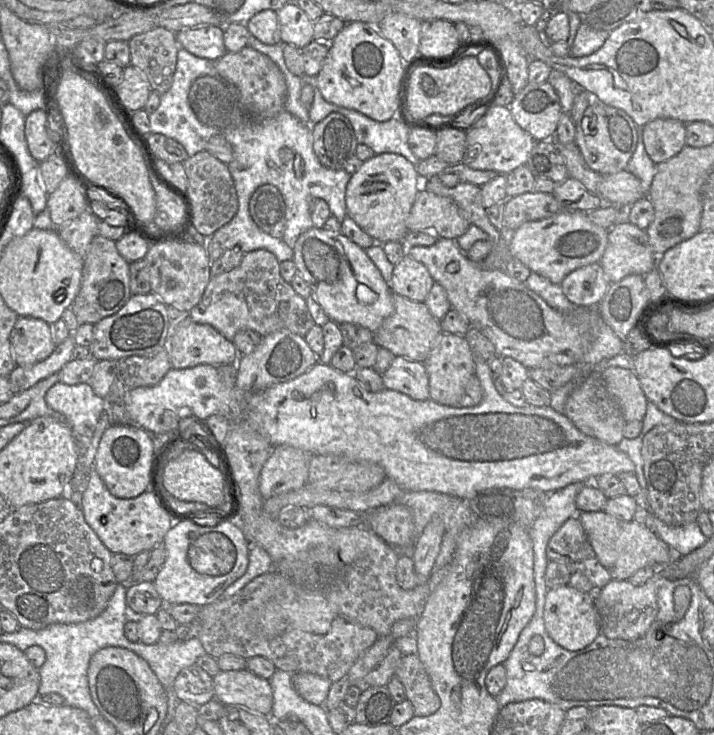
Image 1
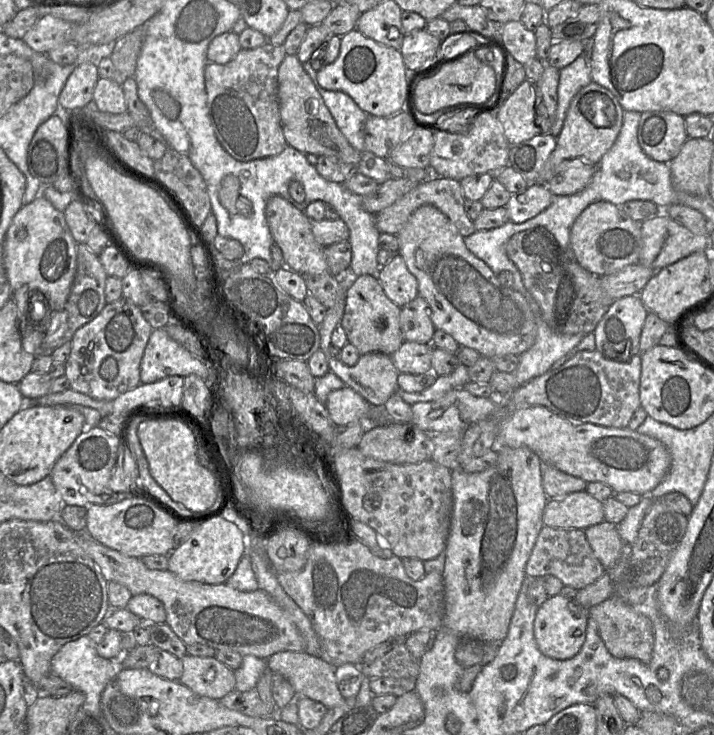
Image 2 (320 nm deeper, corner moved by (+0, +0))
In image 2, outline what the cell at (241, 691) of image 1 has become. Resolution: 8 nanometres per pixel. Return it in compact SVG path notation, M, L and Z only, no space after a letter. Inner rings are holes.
M185 655L179 682L198 696L219 700L235 690L234 671L215 657Z

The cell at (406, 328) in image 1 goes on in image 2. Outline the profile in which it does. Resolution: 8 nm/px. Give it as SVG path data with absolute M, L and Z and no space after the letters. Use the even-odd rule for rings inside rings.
M364 274L352 277L350 281L340 325L346 333L348 342L357 348L360 355L379 352L391 356L404 342L399 323L400 310L401 307L387 297L376 274Z

